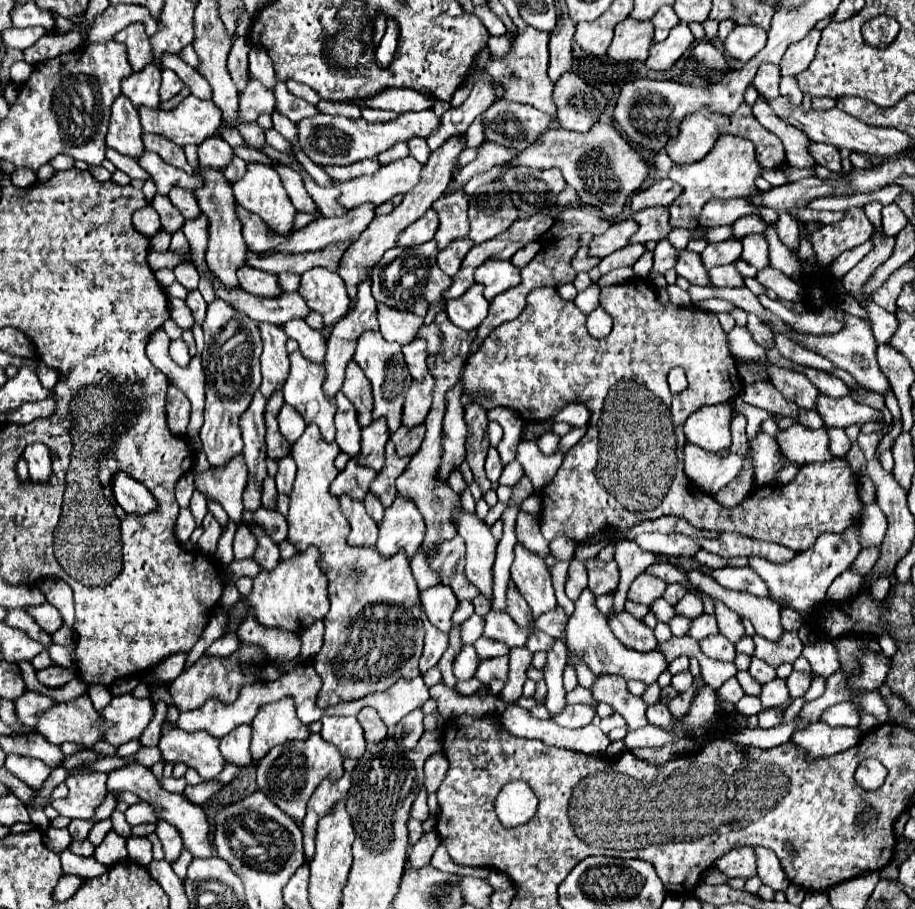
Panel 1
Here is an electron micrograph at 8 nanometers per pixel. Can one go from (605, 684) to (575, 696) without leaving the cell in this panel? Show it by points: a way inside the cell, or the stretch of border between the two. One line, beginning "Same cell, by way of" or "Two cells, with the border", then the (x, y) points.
Two cells, with the border (589, 689), (590, 693), (592, 693), (592, 697), (594, 697), (594, 701), (598, 702)

